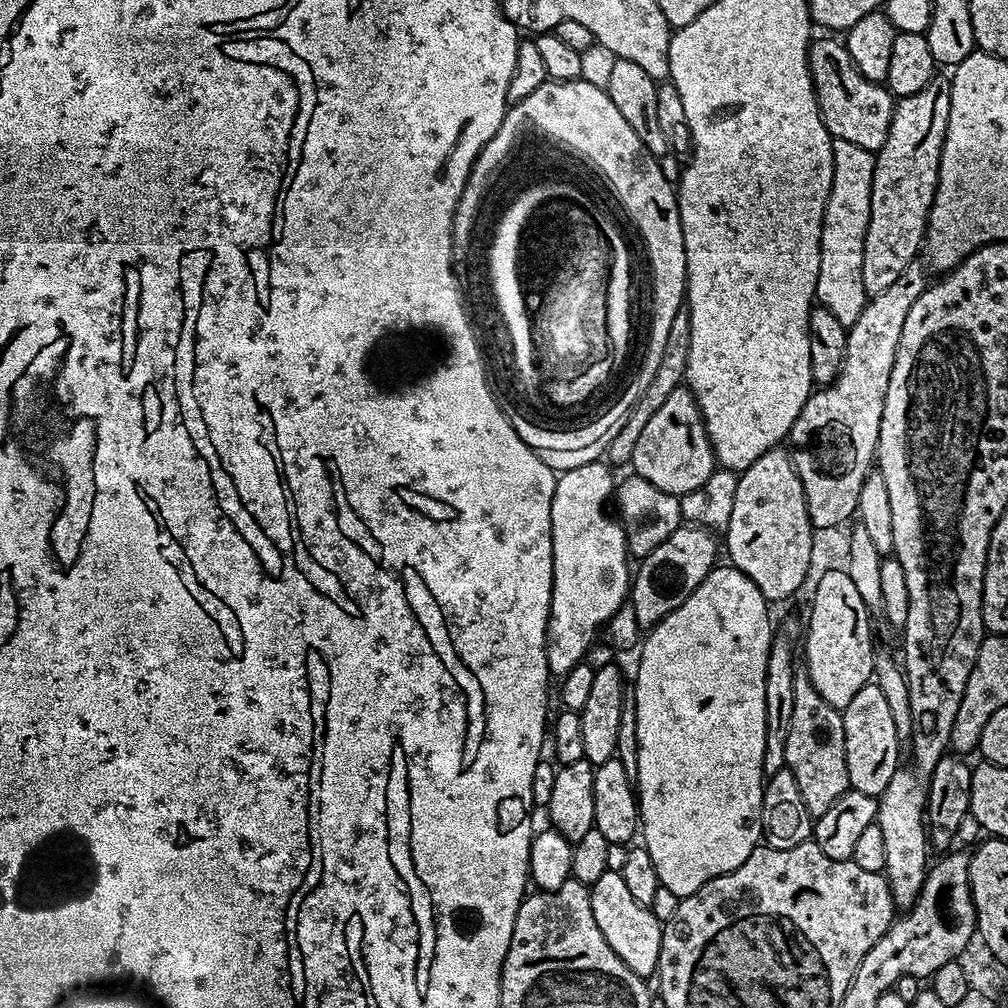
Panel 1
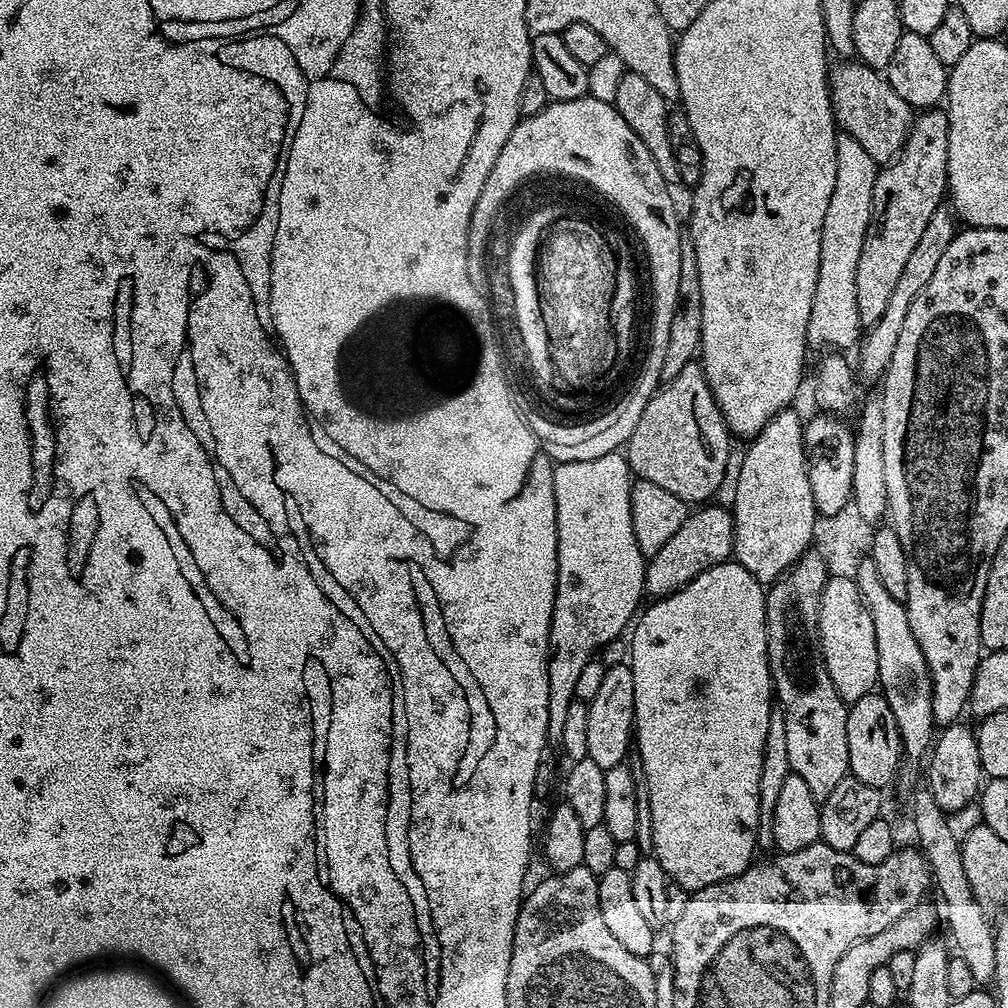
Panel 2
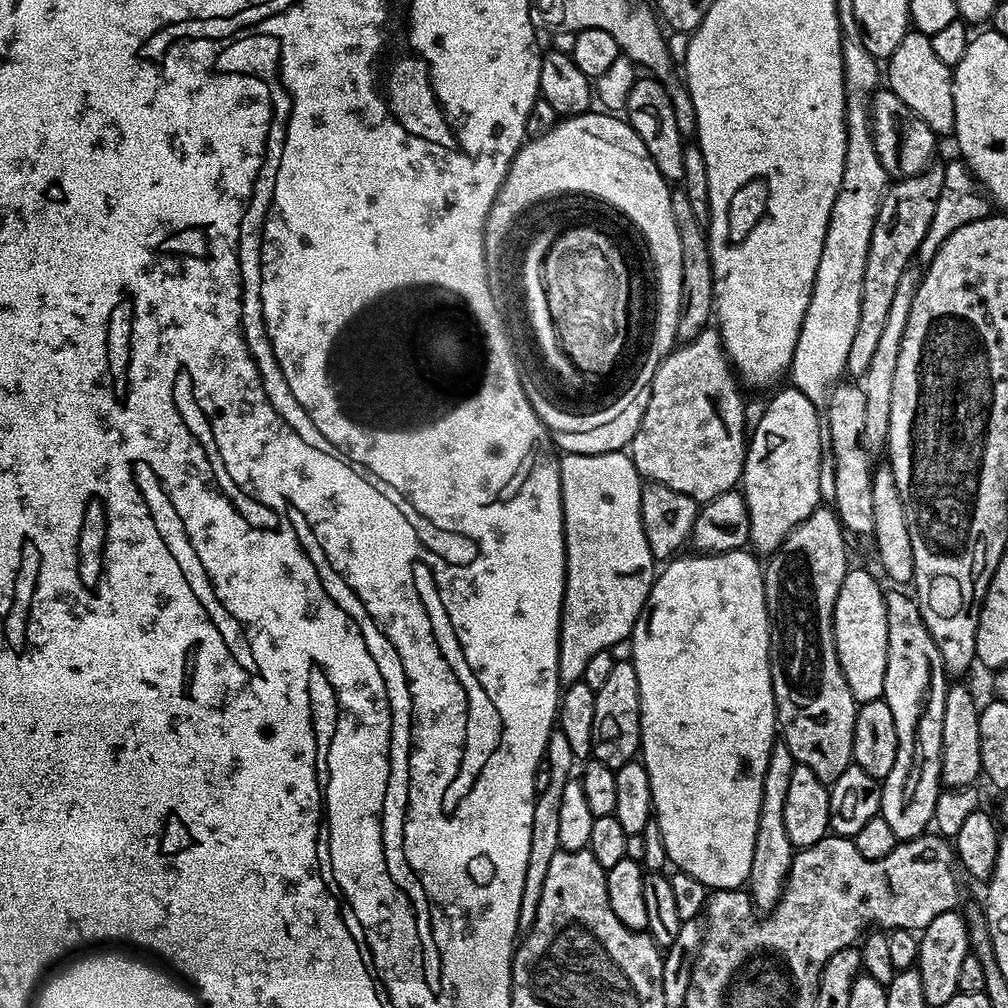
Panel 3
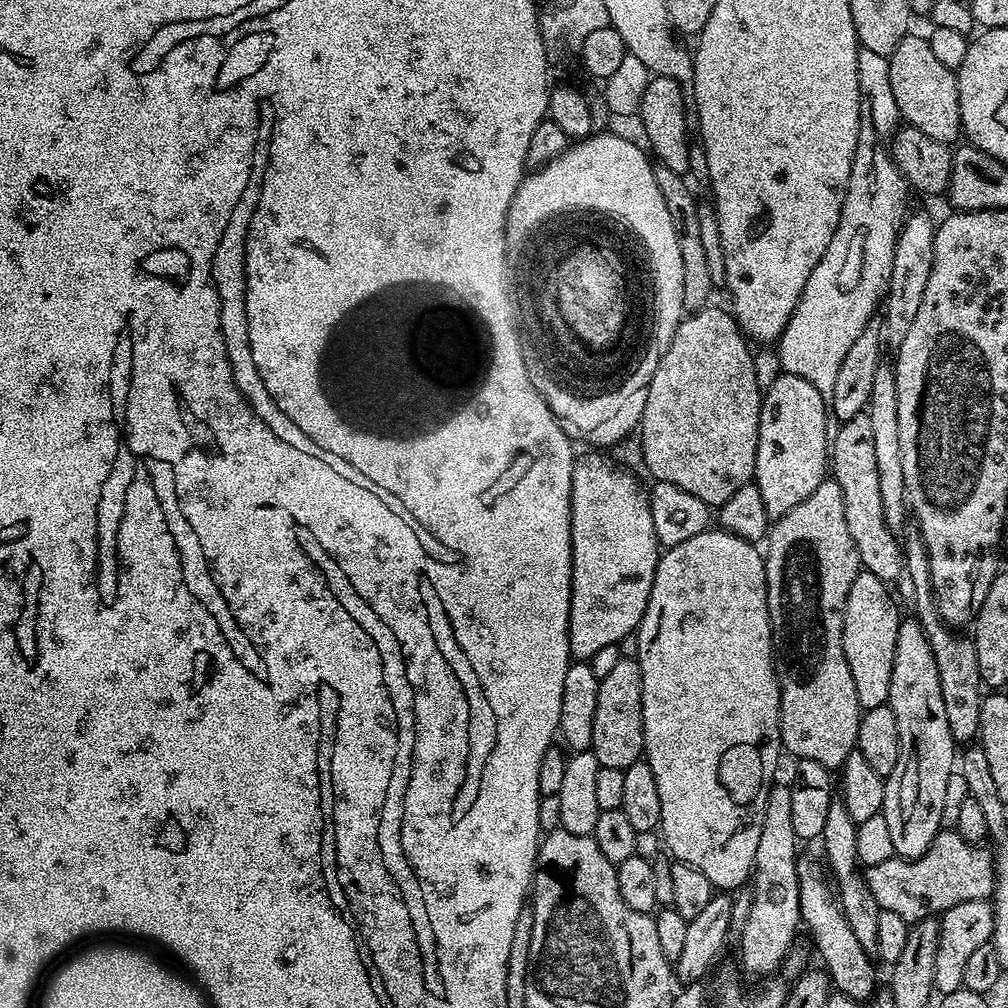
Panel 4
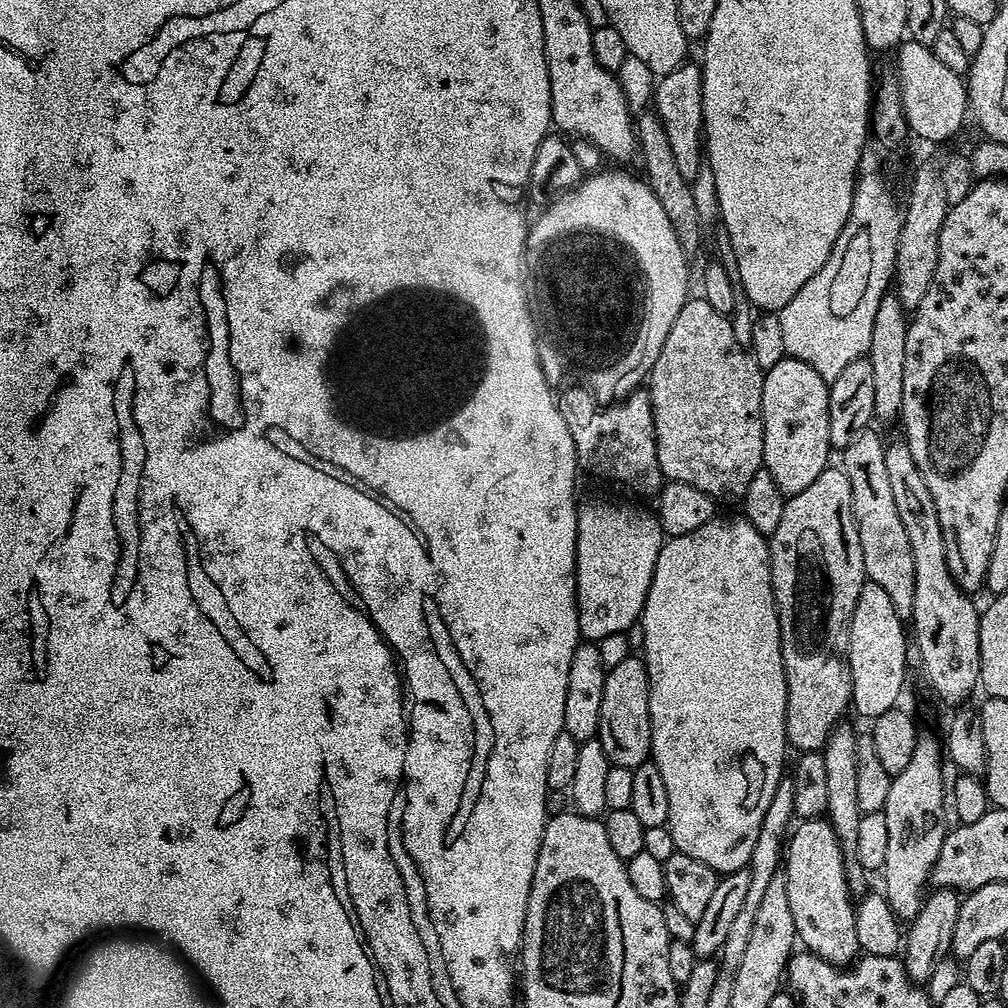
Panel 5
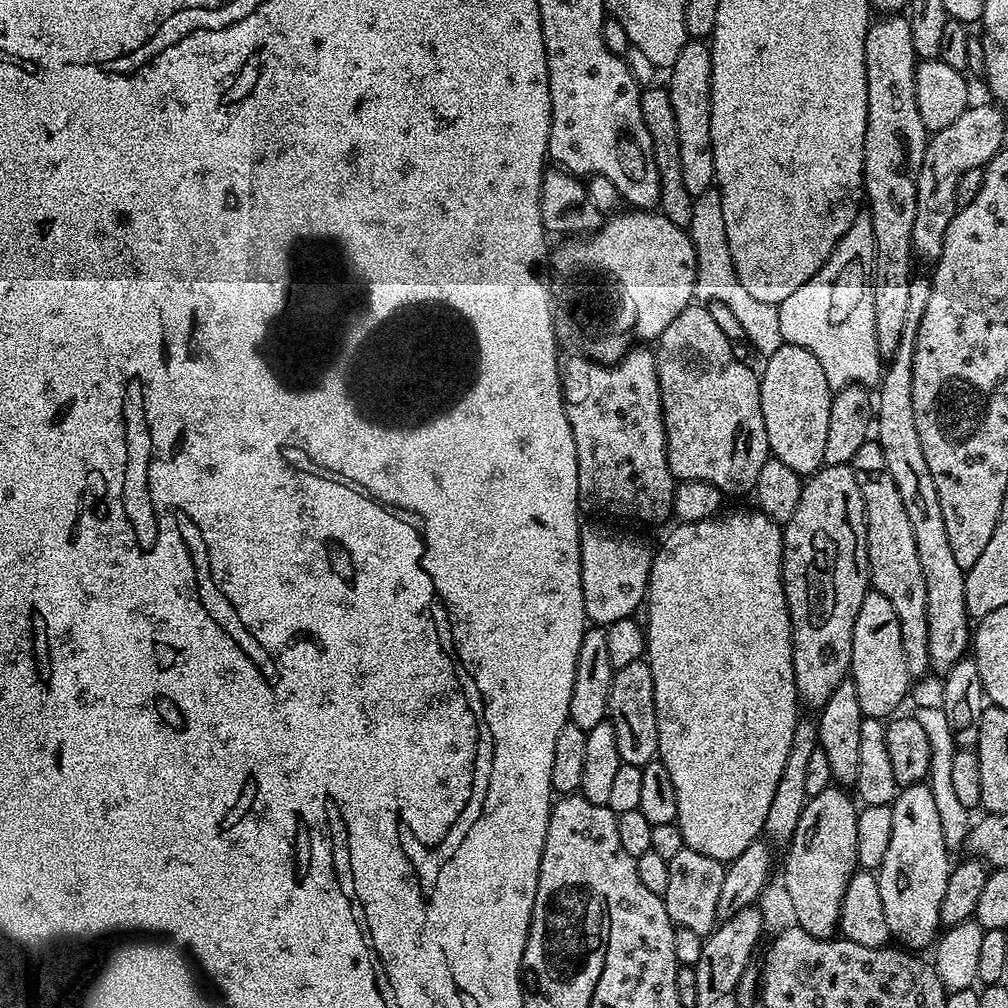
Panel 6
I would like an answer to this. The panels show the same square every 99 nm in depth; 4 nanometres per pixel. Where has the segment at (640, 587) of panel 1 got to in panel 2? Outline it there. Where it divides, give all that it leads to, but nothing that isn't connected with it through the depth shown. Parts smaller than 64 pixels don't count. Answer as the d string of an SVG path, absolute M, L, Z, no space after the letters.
M708 502L695 510L678 526L670 542L658 550L648 561L644 570L644 591L649 597L663 598L684 588L698 574L708 568L725 563L734 552L734 522L731 511L716 502Z

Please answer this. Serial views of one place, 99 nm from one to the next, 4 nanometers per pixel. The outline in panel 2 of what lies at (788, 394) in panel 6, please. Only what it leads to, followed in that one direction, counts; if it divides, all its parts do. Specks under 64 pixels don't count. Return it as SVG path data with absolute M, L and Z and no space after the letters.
M785 410L770 421L757 436L751 437L747 445L742 474L738 477L738 488L730 507L734 522L734 560L741 564L761 585L771 585L773 580L793 564L802 553L809 551L813 543L814 524L818 517L814 494L810 490L808 477L808 455L804 453L805 421L793 410Z

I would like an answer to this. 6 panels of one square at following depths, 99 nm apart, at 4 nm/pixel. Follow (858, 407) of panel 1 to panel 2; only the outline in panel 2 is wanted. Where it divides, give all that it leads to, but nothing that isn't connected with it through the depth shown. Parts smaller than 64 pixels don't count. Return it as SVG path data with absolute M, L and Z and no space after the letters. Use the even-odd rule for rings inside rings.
M941 206L934 210L934 214L930 214L930 222L926 222L926 230L922 230L917 244L914 245L914 250L910 253L910 259L898 278L898 286L894 286L894 295L886 306L886 312L882 314L882 318L878 318L876 324L871 325L863 333L862 339L859 341L860 368L858 364L858 372L863 379L865 376L868 380L879 381L887 372L888 363L894 354L894 346L898 346L898 334L902 334L902 322L906 322L906 310L910 310L910 302L914 302L918 290L922 290L922 286L926 286L926 282L930 282L938 261L942 259L946 246L950 246L952 237L956 235L957 231L958 220L951 207ZM816 414L804 425L804 453L808 455L808 477L810 490L814 494L816 511L821 516L837 514L838 510L852 500L851 480L854 478L854 446L855 438L851 427L843 424L841 417L836 414Z

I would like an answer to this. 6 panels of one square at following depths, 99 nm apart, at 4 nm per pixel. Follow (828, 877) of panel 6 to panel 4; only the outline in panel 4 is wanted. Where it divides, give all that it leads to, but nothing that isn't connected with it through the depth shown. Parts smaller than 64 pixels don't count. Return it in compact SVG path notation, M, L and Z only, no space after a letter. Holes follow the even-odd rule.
M801 855L796 866L800 875L798 894L800 895L800 918L803 927L808 927L812 940L816 943L816 952L820 955L823 971L828 973L829 981L839 995L849 996L852 1000L871 1000L877 995L876 968L872 965L873 957L862 950L862 942L854 938L850 922L846 922L844 909L840 907L833 889L824 881L825 869L819 859ZM820 864L821 868L820 869ZM824 871L824 872L823 872ZM829 888L829 889L828 889Z

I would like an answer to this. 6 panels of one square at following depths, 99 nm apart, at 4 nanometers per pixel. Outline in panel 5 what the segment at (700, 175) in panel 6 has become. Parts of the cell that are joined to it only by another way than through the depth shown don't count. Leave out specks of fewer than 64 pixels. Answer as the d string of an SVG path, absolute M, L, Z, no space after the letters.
M685 62L672 73L666 73L655 81L655 91L651 103L657 118L670 138L670 150L674 150L674 159L682 178L689 182L697 179L702 172L702 137L704 134L704 111L702 110L702 74L699 63Z

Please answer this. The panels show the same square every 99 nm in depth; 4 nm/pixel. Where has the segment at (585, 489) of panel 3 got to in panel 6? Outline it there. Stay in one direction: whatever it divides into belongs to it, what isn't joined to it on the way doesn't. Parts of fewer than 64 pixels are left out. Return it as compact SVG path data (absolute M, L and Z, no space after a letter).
M596 528L582 536L584 562L584 599L588 601L588 619L593 625L607 626L632 616L635 608L645 603L648 575L654 552L636 536L615 532L612 528Z

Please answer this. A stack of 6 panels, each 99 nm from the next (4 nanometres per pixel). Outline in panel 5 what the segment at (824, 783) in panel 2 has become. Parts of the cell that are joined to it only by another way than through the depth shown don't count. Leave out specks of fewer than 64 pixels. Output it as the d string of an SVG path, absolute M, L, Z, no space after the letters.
M829 466L825 468L806 490L787 497L782 510L782 518L778 522L778 530L770 537L768 545L768 559L772 562L772 589L776 595L776 613L780 623L780 645L782 646L782 666L786 674L786 686L788 687L788 701L786 702L786 734L788 742L797 753L819 752L824 743L830 738L830 734L836 729L837 724L845 719L844 711L849 711L852 699L852 675L848 665L848 635L850 634L850 622L854 618L854 606L858 606L858 594L862 594L862 586L866 579L864 563L862 562L862 542L858 542L858 526L854 522L852 513L852 495L850 494L850 478L846 478L843 467Z

